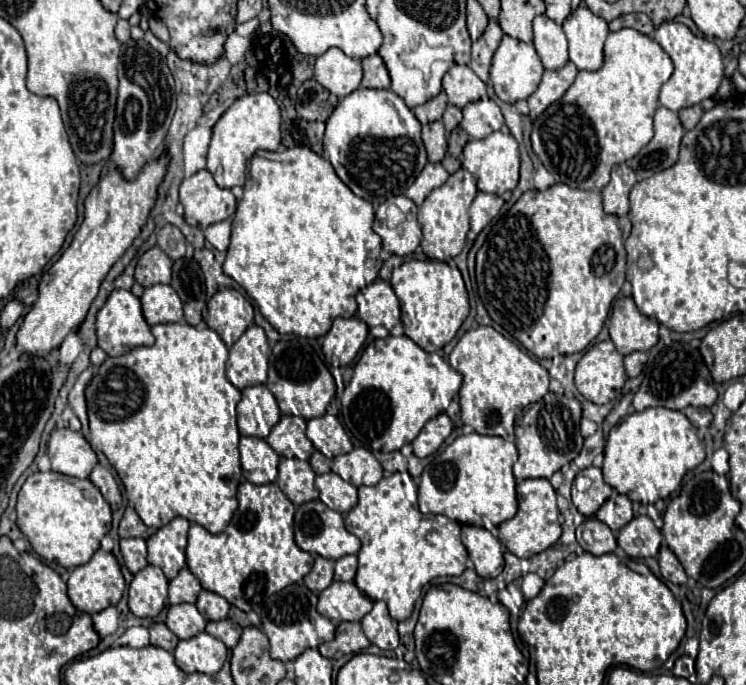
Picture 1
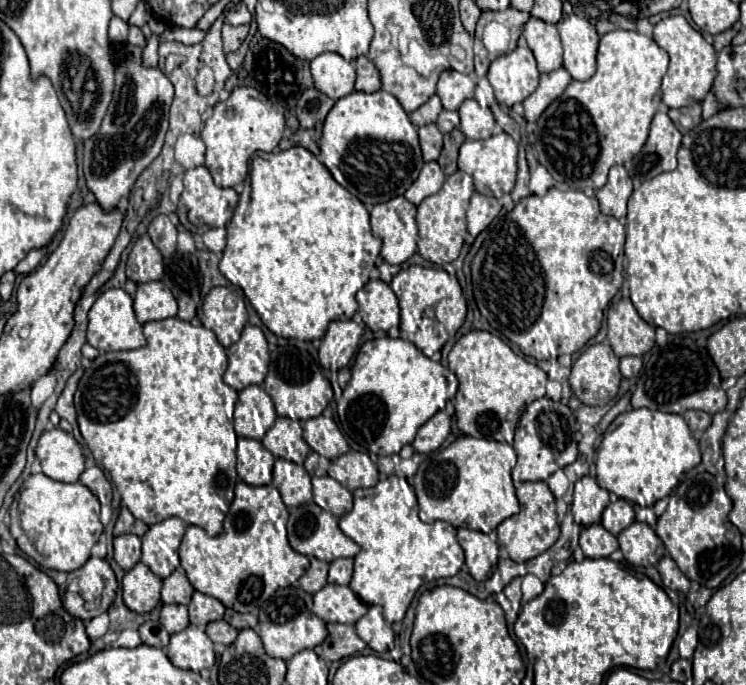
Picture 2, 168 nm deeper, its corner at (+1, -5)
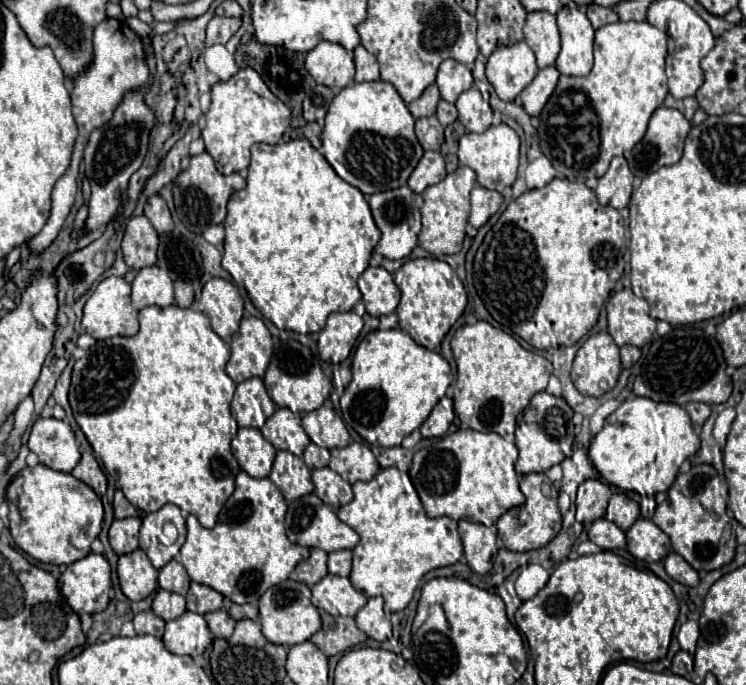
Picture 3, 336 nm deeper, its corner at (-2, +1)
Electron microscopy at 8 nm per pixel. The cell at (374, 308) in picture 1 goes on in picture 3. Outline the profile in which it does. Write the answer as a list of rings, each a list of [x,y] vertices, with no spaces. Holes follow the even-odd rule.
[[[369,266],[359,276],[359,290],[363,294],[365,308],[373,318],[393,314],[401,300],[401,292],[393,282],[393,276],[381,266],[377,268]]]

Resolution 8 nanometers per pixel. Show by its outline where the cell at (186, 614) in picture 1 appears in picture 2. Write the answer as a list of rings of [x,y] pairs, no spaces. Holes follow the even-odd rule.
[[[164,604],[160,608],[160,622],[170,634],[176,634],[176,632],[184,630],[190,624],[186,606],[182,606],[182,604]]]

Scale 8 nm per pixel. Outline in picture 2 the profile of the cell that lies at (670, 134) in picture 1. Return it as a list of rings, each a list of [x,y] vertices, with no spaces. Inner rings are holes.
[[[658,112],[650,124],[648,140],[632,160],[628,160],[624,166],[630,174],[630,178],[650,180],[662,172],[676,168],[676,152],[682,144],[682,134],[674,126],[674,122],[668,118],[666,112]]]

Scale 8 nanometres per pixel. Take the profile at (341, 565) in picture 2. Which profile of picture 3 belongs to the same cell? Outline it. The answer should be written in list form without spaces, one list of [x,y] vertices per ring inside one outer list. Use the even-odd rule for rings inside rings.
[[[337,550],[329,554],[329,574],[349,576],[351,572],[351,550]]]

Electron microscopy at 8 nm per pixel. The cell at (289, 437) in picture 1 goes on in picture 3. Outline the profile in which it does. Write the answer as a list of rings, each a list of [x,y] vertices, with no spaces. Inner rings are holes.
[[[277,408],[261,432],[277,450],[289,450],[295,456],[303,456],[303,450],[311,442],[301,426],[301,414],[289,408]]]

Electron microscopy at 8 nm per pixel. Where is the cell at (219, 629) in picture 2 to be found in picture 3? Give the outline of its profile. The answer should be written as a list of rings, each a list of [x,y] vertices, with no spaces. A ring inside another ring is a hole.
[[[225,610],[207,612],[205,620],[207,620],[209,630],[213,632],[215,638],[229,638],[233,634],[233,630],[235,630],[235,620]]]

